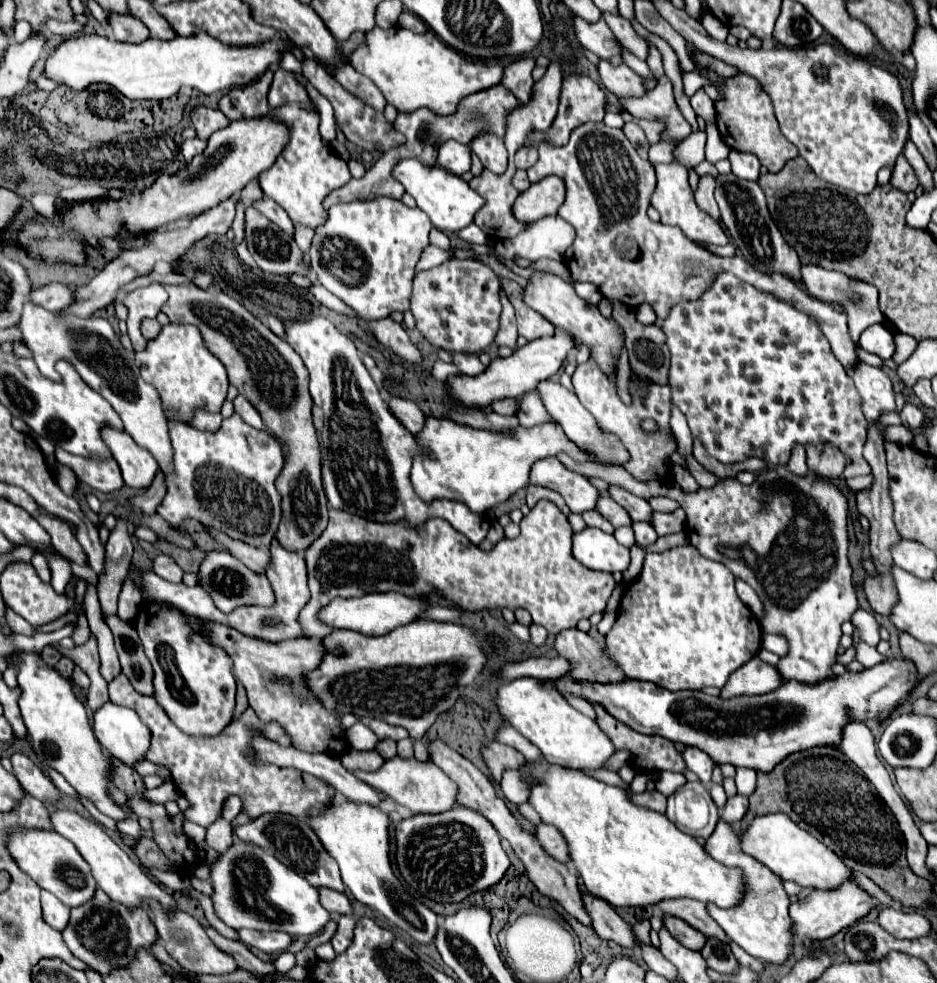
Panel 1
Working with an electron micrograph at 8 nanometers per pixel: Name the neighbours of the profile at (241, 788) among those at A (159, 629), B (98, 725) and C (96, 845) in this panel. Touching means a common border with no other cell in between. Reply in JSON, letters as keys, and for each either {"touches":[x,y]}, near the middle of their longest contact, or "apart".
{"A":{"touches":[180,729]},"B":{"touches":[140,720]},"C":"apart"}

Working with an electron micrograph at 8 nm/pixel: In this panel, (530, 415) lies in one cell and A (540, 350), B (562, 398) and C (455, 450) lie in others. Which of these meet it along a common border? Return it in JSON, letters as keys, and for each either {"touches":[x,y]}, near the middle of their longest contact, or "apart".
{"A":{"touches":[526,393]},"B":{"touches":[543,406]},"C":{"touches":[536,425]}}

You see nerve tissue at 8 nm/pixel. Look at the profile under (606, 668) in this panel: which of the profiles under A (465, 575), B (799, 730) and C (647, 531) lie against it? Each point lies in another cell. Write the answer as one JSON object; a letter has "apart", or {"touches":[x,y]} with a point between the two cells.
{"A":{"touches":[566,628]},"B":{"touches":[595,683]},"C":"apart"}

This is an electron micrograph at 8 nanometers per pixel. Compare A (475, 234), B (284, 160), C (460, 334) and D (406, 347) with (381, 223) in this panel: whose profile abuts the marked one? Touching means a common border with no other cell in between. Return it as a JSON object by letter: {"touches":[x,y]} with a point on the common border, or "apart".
{"A":"apart","B":{"touches":[323,222]},"C":{"touches":[411,291]},"D":{"touches":[379,318]}}

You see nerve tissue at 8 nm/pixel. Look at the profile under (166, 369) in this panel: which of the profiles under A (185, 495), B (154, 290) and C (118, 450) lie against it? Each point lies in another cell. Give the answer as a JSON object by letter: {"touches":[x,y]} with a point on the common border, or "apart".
{"A":{"touches":[178,420]},"B":{"touches":[142,350]},"C":"apart"}

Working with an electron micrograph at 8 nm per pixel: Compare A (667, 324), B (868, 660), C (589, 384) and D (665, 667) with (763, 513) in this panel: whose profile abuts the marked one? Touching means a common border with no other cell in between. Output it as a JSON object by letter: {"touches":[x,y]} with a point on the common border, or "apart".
{"A":{"touches":[778,465]},"B":{"touches":[854,649]},"C":{"touches":[643,480]},"D":{"touches":[713,560]}}

